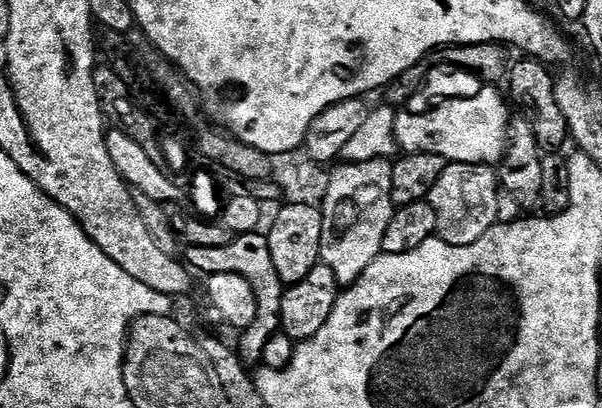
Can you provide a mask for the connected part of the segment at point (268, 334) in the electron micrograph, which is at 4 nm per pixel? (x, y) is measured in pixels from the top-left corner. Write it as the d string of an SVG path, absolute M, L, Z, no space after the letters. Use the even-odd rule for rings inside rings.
M261 231L244 232L235 235L224 246L189 246L185 251L185 263L195 273L203 272L207 277L212 274L240 274L240 278L254 287L256 318L252 318L252 326L241 329L242 341L236 344L236 348L243 361L260 359L265 354L270 339L279 335L282 327L282 299L286 293L280 274L276 274L276 266L272 263L269 239Z

